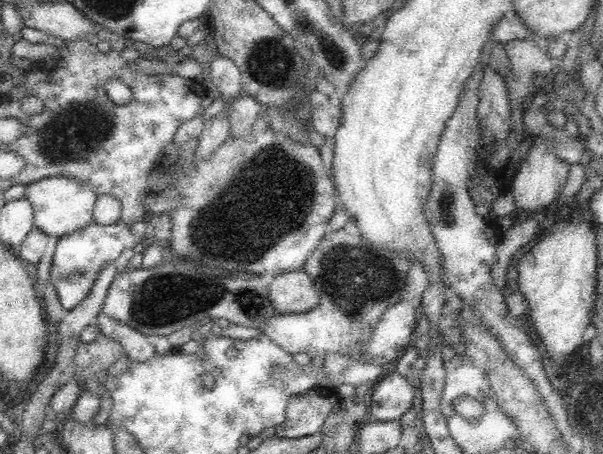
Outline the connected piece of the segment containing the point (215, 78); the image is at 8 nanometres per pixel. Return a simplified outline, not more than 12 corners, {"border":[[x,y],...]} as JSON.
{"border":[[220,53],[206,80],[226,100],[242,94],[240,69]]}

